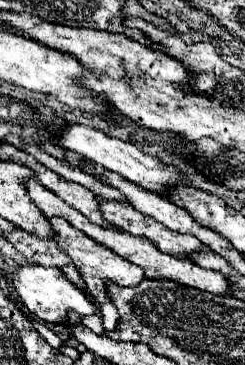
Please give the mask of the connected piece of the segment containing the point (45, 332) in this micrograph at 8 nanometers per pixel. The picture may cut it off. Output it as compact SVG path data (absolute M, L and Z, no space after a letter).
M26 316L33 324L34 328L45 338L45 340L55 349L59 349L62 345L66 344L66 341L64 339L61 339L53 333L51 330L49 330L47 327L43 327L43 324L37 320L30 319L28 316Z

